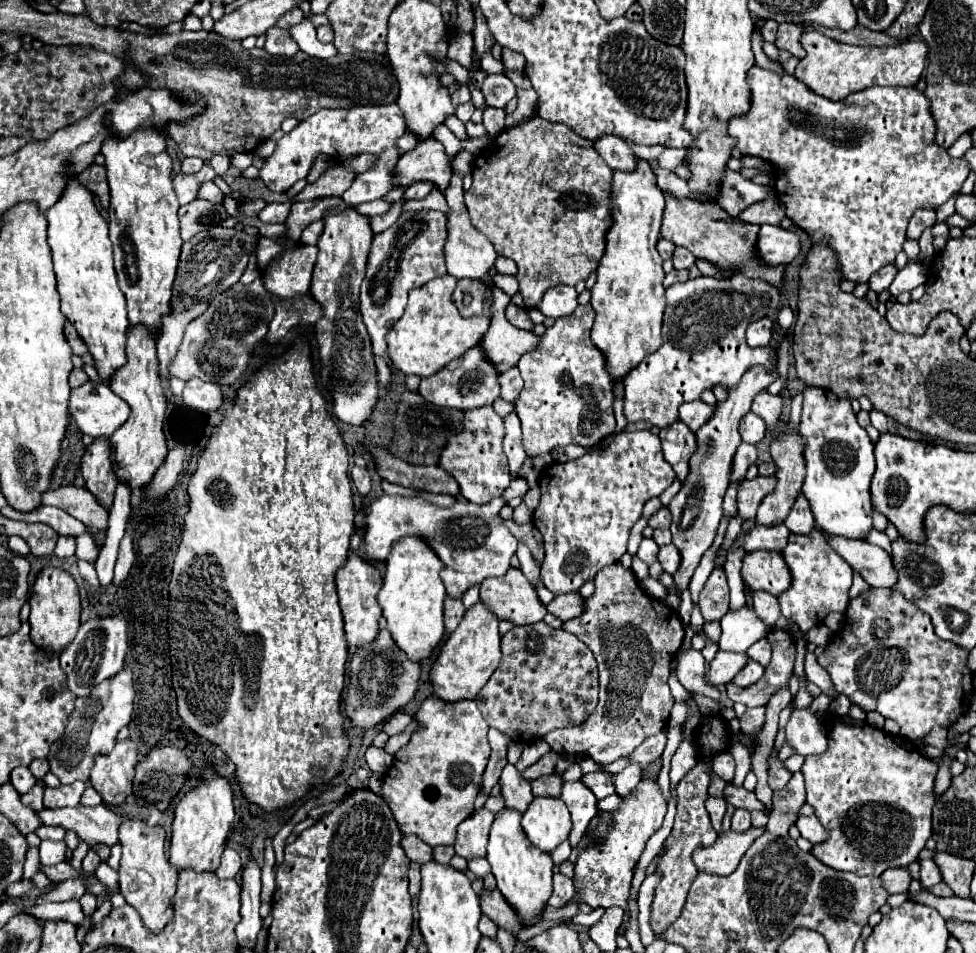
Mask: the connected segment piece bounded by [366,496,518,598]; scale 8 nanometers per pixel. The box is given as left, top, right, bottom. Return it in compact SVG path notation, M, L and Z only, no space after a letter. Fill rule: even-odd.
M382 496L370 506L366 516L366 554L372 560L386 560L390 546L402 536L424 536L446 564L442 570L442 580L448 596L460 598L470 586L480 584L488 576L502 576L510 568L510 558L516 552L518 540L508 532L498 516L498 510L504 504L504 496L498 496L482 506L458 502L452 508L440 508L422 498Z

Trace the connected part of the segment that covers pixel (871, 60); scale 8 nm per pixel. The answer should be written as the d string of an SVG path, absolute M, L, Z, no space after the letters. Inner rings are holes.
M806 30L802 34L802 46L808 52L796 66L794 76L802 80L810 90L830 100L842 100L852 92L864 90L872 84L880 86L916 86L922 78L928 58L928 46L924 40L906 40L898 46L852 46L836 42L822 32Z

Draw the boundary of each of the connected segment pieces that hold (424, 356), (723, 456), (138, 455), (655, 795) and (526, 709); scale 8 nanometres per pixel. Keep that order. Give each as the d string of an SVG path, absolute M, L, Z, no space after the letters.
M440 276L410 292L404 316L388 332L388 358L392 366L404 376L416 374L428 378L444 368L454 358L460 358L466 350L478 344L490 326L486 316L464 318L452 302L452 292L456 288L454 276Z
M750 368L744 378L740 380L736 390L728 392L726 402L716 404L716 412L708 424L704 424L696 432L696 452L690 460L690 472L682 484L682 490L672 498L668 504L668 510L672 512L672 542L682 554L680 570L674 574L674 582L678 590L686 590L690 584L690 578L702 558L702 554L712 546L716 528L722 518L722 500L730 486L730 474L732 474L732 456L736 454L736 448L740 446L740 434L738 434L738 422L740 418L750 410L752 398L764 390L768 384L772 384L778 378L778 372L768 372L766 368Z
M130 326L126 334L126 364L118 368L110 378L110 388L130 406L130 418L112 434L112 450L114 450L114 466L118 480L126 480L132 488L132 508L136 510L142 500L142 488L152 480L158 466L162 466L168 448L162 432L164 414L166 414L166 396L160 386L158 376L158 360L156 360L156 338L154 334L142 326Z
M642 780L638 784L638 792L624 798L624 806L620 810L612 812L612 828L604 834L604 838L596 844L584 850L578 856L576 868L574 868L574 890L580 896L582 902L586 902L592 908L604 906L620 906L624 908L624 920L618 929L618 934L626 930L626 922L629 919L629 909L626 902L630 898L630 882L632 882L632 868L638 862L648 838L662 826L666 814L666 800L654 780Z
M536 622L532 626L514 626L502 636L502 662L492 674L488 684L476 696L478 708L490 728L500 730L510 740L530 742L542 738L550 730L582 724L596 708L598 700L598 668L592 652L584 642L576 640L570 632L554 630L546 622Z

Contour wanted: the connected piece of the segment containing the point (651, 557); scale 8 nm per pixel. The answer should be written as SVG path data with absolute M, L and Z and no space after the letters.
M644 538L642 544L640 544L640 548L638 548L638 552L636 552L636 556L650 566L650 564L656 562L656 552L658 552L658 550L660 550L660 548L658 548L658 544L656 544L652 538Z

